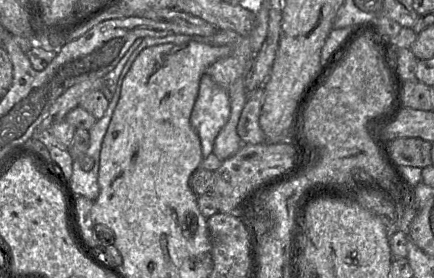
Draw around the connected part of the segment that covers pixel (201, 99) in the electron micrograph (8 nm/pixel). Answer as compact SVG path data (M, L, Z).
M204 74L190 116L190 123L200 138L203 158L213 152L215 139L227 123L230 111L229 93Z

